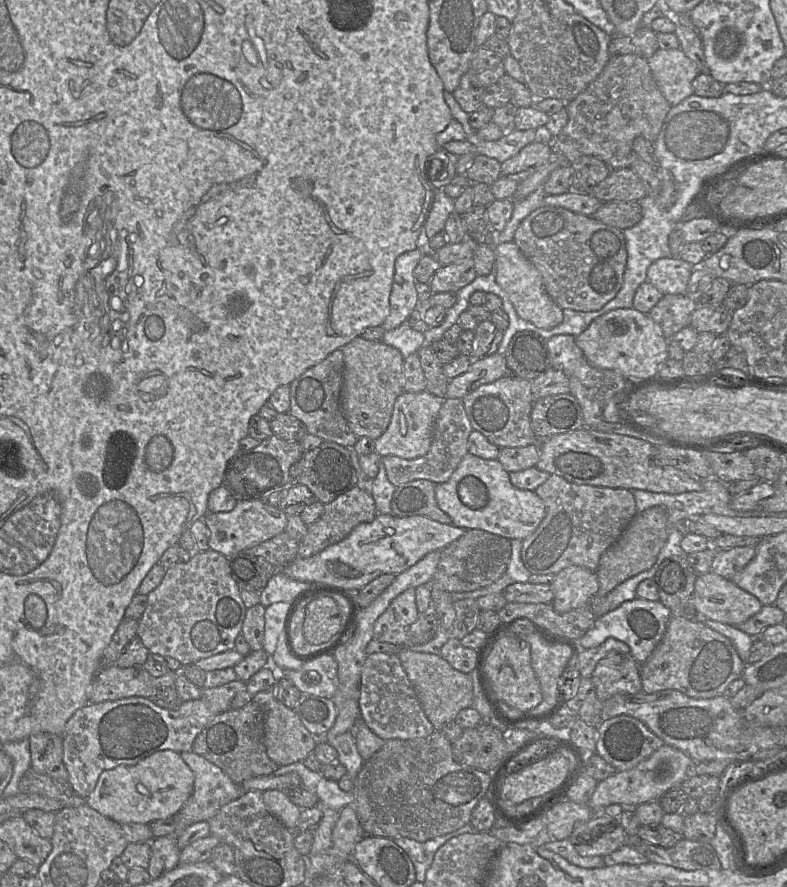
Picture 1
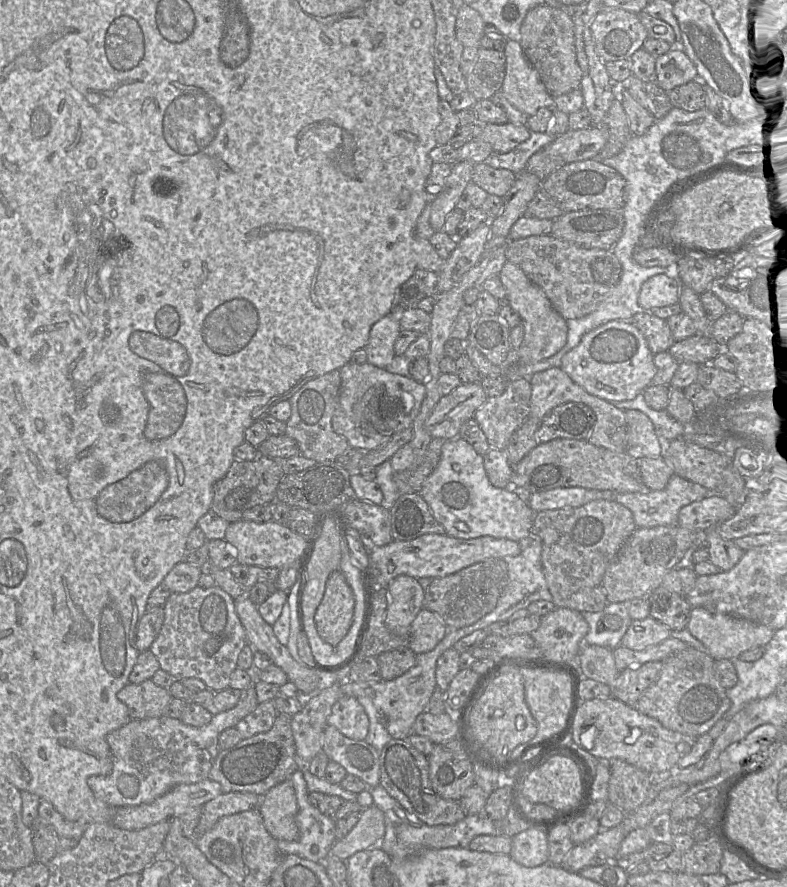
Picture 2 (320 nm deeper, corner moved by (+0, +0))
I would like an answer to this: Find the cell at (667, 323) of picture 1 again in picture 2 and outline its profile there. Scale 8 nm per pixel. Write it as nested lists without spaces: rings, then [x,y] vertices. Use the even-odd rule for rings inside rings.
[[[641,310],[634,315],[631,323],[642,333],[653,354],[668,351],[675,342],[667,321],[649,311]]]

